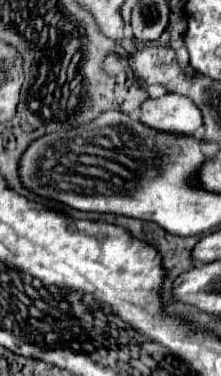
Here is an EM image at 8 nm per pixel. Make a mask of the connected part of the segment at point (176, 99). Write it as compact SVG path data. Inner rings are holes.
M164 94L156 100L144 100L140 110L140 122L158 132L192 136L202 126L200 112L180 94Z

